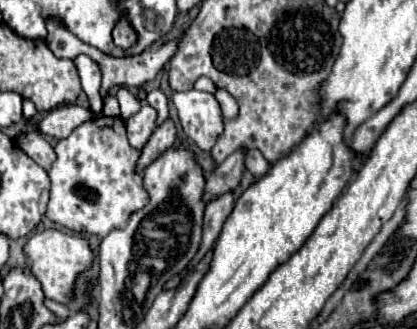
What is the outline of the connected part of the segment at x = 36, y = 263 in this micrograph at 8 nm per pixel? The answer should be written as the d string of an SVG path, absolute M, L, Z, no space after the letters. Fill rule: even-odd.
M43 230L33 234L25 242L23 252L27 256L27 270L41 282L45 298L61 302L61 304L71 300L75 276L79 276L79 272L89 268L93 262L93 252L89 244L81 236L67 234L61 230Z

